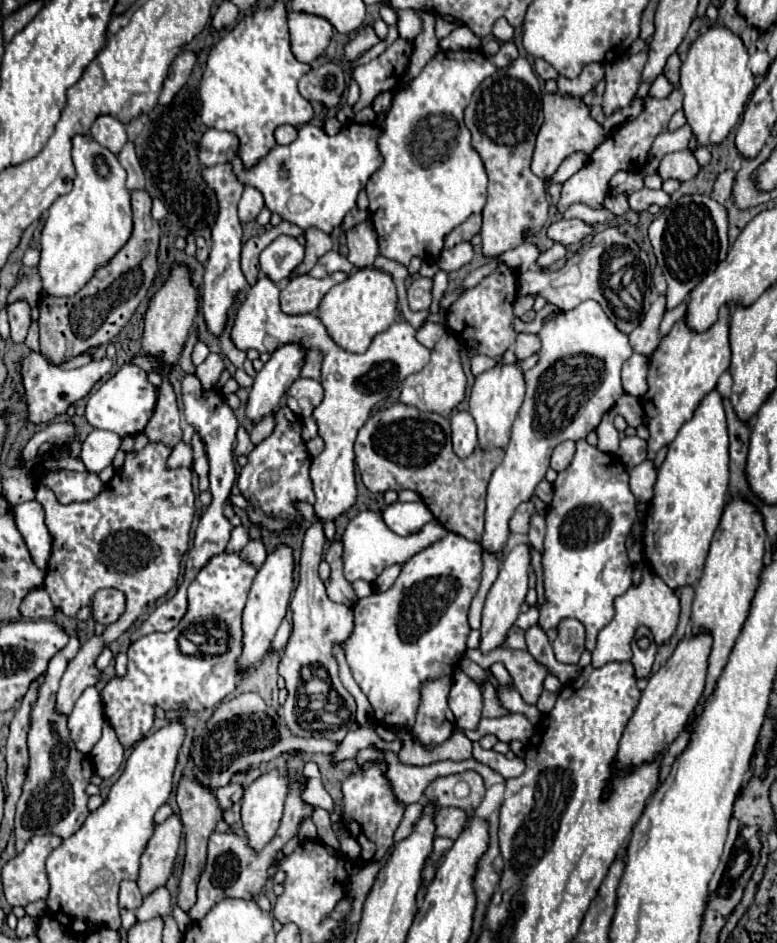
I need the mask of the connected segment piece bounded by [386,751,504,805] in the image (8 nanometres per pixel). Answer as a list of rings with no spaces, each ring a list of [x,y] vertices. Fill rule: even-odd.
[[[388,751],[386,753],[386,763],[388,763],[388,783],[392,783],[392,793],[396,795],[398,803],[416,803],[420,801],[424,787],[434,781],[436,777],[444,777],[444,775],[454,775],[454,773],[462,773],[468,769],[478,771],[484,777],[484,785],[490,787],[494,783],[504,783],[504,777],[494,773],[490,767],[480,765],[474,759],[468,761],[440,761],[428,767],[410,767],[410,765],[402,765],[398,761],[398,757]]]

